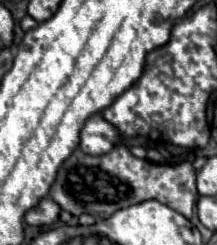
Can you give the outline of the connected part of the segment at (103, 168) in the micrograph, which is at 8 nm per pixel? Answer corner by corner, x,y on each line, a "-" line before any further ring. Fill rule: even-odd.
118,146
108,154
90,156
82,150
76,150
60,168
58,178
50,192
52,200
60,204
62,210
70,212
72,216
92,214
100,220
112,216
116,210
146,202
158,200
172,210
180,212
186,218
192,218
198,192
196,192
196,170
192,162
182,164
152,164
148,160
136,158
128,146
-
116,186
116,190
114,190

